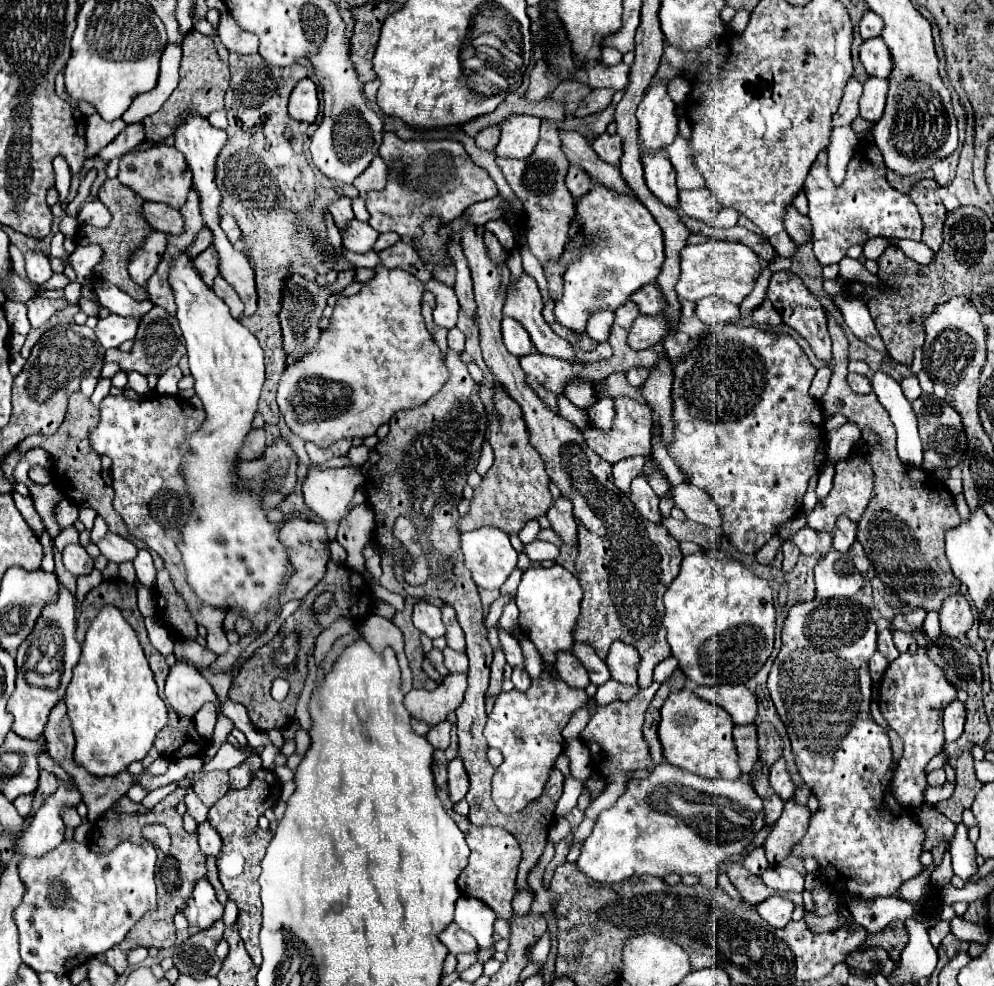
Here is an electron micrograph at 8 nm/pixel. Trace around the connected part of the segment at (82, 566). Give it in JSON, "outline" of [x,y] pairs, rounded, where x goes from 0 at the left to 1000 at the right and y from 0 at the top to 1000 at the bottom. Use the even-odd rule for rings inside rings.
{"outline":[[[68,552],[62,558],[62,568],[64,568],[64,574],[74,584],[91,582],[91,578],[93,578],[93,566],[87,562],[87,558],[80,552]]]}

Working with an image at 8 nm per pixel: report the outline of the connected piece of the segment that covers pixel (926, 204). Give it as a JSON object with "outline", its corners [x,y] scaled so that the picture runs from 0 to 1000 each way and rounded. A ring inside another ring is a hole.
{"outline":[[[928,181],[926,187],[920,187],[913,195],[915,203],[926,213],[926,219],[928,219],[928,225],[930,225],[928,245],[934,252],[938,252],[940,256],[948,247],[948,229],[950,229],[950,223],[952,223],[952,211],[946,203],[944,193],[946,193],[946,189],[942,187],[942,183]]]}

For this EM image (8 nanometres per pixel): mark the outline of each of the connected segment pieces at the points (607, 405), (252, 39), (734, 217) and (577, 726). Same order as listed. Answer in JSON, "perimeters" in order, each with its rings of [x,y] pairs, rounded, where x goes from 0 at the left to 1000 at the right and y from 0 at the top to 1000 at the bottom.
{"perimeters":[[[[614,404],[603,405],[592,415],[592,422],[595,431],[607,438],[613,437],[619,422],[617,406]]],[[[229,10],[221,14],[218,34],[231,55],[233,53],[241,53],[241,55],[258,55],[260,53],[260,39],[256,34],[243,32],[237,26],[235,18],[229,14]]],[[[728,211],[722,221],[718,223],[718,231],[736,231],[742,227],[742,221],[744,221],[744,215],[740,213],[734,213],[734,211]]],[[[590,718],[579,720],[579,722],[575,724],[575,728],[573,728],[573,732],[567,736],[565,746],[567,746],[567,748],[581,748],[584,742],[588,740],[588,736],[592,734],[592,728],[594,728],[594,724],[592,724]]]]}

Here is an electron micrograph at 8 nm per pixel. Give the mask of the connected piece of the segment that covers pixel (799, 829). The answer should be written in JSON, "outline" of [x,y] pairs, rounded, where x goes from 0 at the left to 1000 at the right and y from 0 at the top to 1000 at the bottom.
{"outline":[[[793,811],[789,815],[787,828],[779,834],[777,844],[773,846],[773,852],[769,854],[771,870],[775,876],[781,876],[795,866],[795,860],[809,848],[815,826],[817,824],[811,817],[805,817],[799,811]]]}

